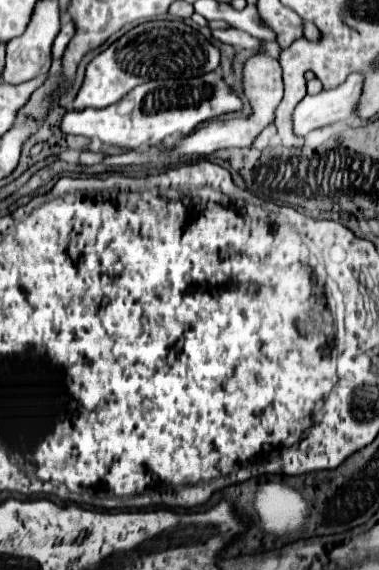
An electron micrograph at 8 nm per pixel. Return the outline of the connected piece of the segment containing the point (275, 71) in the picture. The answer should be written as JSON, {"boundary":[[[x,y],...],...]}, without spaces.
{"boundary":[[[257,53],[251,55],[243,63],[243,95],[249,99],[251,113],[245,117],[233,117],[233,119],[219,119],[213,123],[207,123],[205,127],[195,129],[191,135],[187,135],[183,141],[175,143],[173,155],[211,155],[213,151],[227,149],[227,147],[251,147],[255,137],[275,121],[275,109],[283,99],[283,79],[281,79],[281,65],[277,59],[273,59],[269,53]]]}

